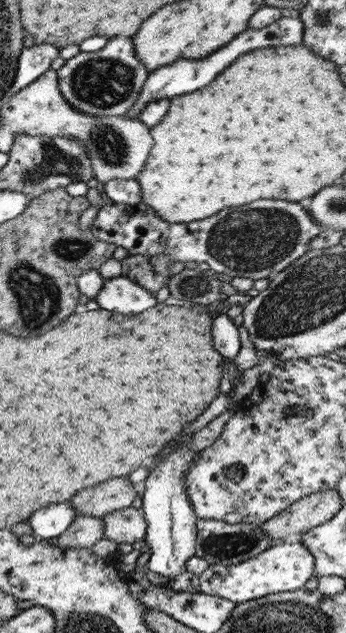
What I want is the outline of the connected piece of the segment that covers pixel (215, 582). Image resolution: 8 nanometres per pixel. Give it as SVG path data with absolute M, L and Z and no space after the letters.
M274 543L270 549L238 565L209 564L204 573L199 575L200 592L226 599L236 605L276 593L303 589L314 570L314 556L304 544Z

